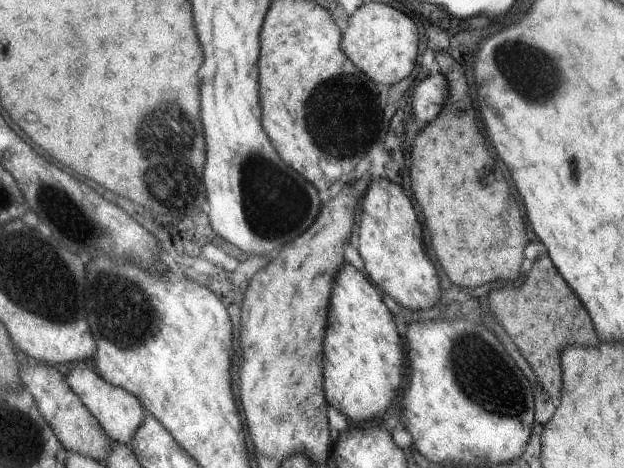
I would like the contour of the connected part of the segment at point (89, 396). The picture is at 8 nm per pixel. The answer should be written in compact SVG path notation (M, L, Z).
M74 367L68 371L65 380L69 383L70 389L80 398L82 405L85 405L86 409L97 418L97 422L105 430L108 439L120 445L128 445L138 427L142 425L142 421L145 420L146 413L141 407L141 402L129 391L114 387L110 385L110 382L104 381L94 372L94 369Z

